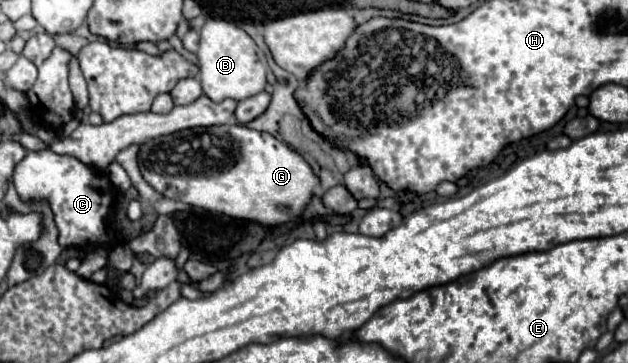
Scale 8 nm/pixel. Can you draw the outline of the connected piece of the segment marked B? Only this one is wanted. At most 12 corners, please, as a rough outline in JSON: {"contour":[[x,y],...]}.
{"contour":[[235,23],[201,27],[199,81],[213,101],[267,85],[267,59]]}

